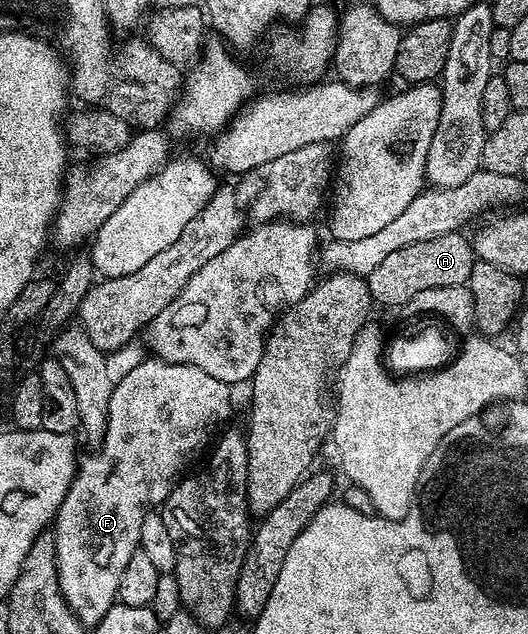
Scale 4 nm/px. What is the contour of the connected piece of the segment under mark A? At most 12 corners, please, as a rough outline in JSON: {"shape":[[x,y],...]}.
{"shape":[[453,231],[404,245],[365,276],[375,304],[469,284],[473,242]]}

